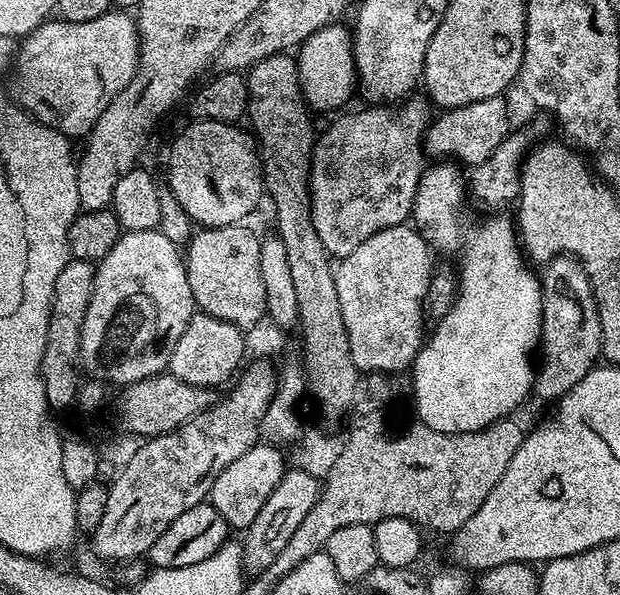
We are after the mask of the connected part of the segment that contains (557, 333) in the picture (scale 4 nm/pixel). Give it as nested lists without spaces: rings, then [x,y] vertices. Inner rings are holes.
[[[558,255],[539,272],[544,293],[542,329],[538,344],[538,370],[534,375],[535,398],[559,401],[586,373],[597,366],[602,355],[602,321],[584,264],[571,255]]]

